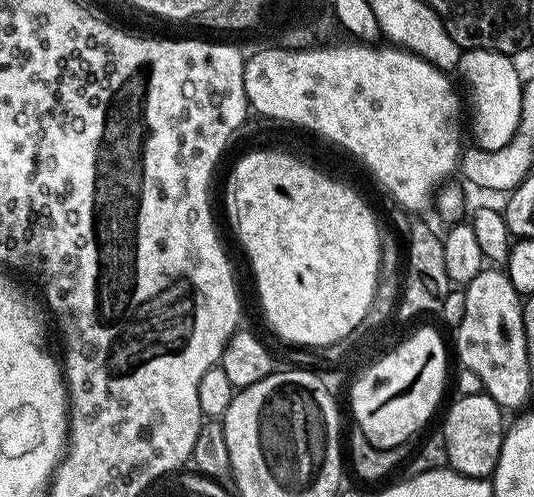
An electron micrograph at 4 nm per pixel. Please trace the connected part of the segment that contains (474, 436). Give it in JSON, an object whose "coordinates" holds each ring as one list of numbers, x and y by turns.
{"coordinates":[[485,392,459,395,455,399,448,407,447,418,441,425,447,448,447,465,467,477,490,478,495,472,503,446,504,410]]}

